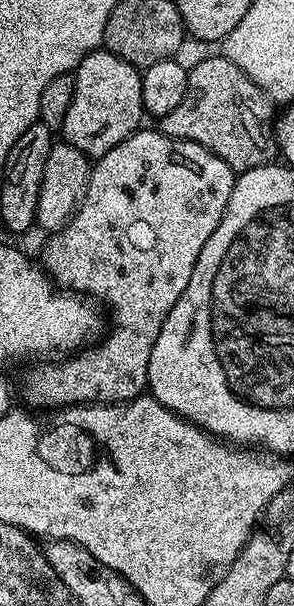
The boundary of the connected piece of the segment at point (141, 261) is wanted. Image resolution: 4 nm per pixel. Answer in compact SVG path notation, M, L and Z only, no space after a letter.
M139 129L135 131L127 139L120 141L120 145L116 145L116 149L108 149L108 153L104 153L96 160L91 166L90 180L86 183L86 191L82 195L81 203L79 203L69 221L61 229L53 232L47 238L50 240L42 247L40 266L59 288L70 293L77 293L83 297L93 297L99 304L106 303L108 330L101 336L100 341L63 358L61 361L38 361L27 366L30 368L27 369L26 376L22 379L22 399L27 403L23 403L27 408L50 407L46 409L61 409L67 405L127 403L130 399L136 399L143 394L148 387L148 357L152 357L152 345L156 345L156 337L160 337L160 329L164 325L168 313L172 313L172 305L176 305L180 293L184 293L184 289L188 289L188 281L192 281L192 269L196 269L200 249L204 249L204 245L208 245L208 237L212 237L212 233L216 233L216 225L220 225L220 221L224 217L228 197L232 197L236 172L224 161L220 161L220 157L216 157L211 151L204 149L204 145L196 145L187 139L173 139L162 134L161 130L158 129L154 129L154 131L146 130Z

